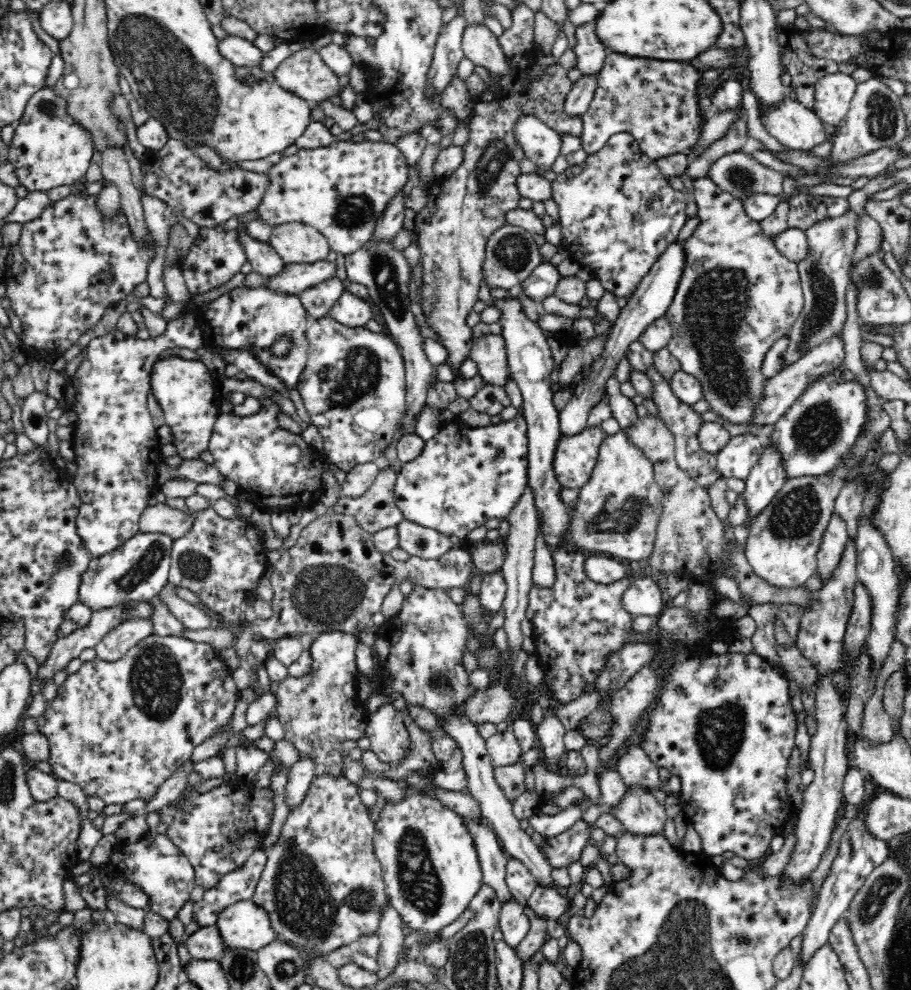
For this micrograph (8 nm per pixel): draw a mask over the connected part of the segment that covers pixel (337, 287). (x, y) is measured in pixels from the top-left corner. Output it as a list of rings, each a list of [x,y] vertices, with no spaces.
[[[336,276],[307,288],[299,299],[310,319],[319,319],[329,314],[332,305],[345,291],[342,280]]]

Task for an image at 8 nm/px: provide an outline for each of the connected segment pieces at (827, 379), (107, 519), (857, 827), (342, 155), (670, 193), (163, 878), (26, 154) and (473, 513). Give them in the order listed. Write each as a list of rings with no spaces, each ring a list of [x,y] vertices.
[[[840,368],[836,369],[833,373],[829,375],[820,377],[817,381],[814,381],[794,402],[793,406],[775,423],[774,432],[768,440],[772,445],[776,445],[776,449],[780,449],[782,457],[784,457],[784,467],[786,467],[786,473],[788,473],[789,478],[795,477],[820,477],[824,474],[830,473],[830,470],[836,469],[837,465],[841,462],[843,455],[847,454],[847,451],[855,444],[855,441],[859,438],[863,427],[865,426],[867,420],[867,404],[866,404],[866,393],[864,389],[860,389],[858,381],[855,382],[841,382],[838,379],[838,374],[840,374]]]
[[[192,312],[172,320],[172,325],[157,337],[146,340],[136,335],[122,333],[118,329],[102,337],[92,337],[85,357],[75,375],[67,380],[63,390],[65,408],[78,413],[78,421],[73,426],[72,449],[74,450],[76,470],[74,485],[81,505],[77,516],[76,526],[79,537],[84,541],[86,549],[92,557],[102,557],[118,546],[127,542],[134,534],[140,532],[138,520],[144,509],[148,507],[150,491],[150,470],[155,468],[157,461],[150,455],[152,446],[159,447],[156,428],[148,410],[148,394],[150,393],[150,370],[160,354],[170,348],[189,348],[197,350],[204,346],[204,337],[197,315]]]
[[[862,772],[864,777],[864,794],[859,804],[856,804],[856,810],[851,818],[850,824],[846,826],[844,834],[838,840],[838,852],[831,864],[831,868],[826,878],[823,880],[823,886],[820,890],[818,899],[818,908],[814,910],[804,932],[804,942],[802,942],[802,961],[808,961],[819,949],[822,949],[829,940],[832,928],[845,917],[849,905],[852,903],[858,890],[864,885],[866,877],[886,859],[890,858],[889,843],[880,838],[876,838],[866,826],[867,808],[871,800],[883,791],[882,788],[867,774]]]
[[[334,141],[330,146],[317,149],[298,149],[296,154],[282,157],[266,173],[269,185],[263,194],[260,206],[246,214],[242,221],[260,219],[270,224],[282,222],[302,222],[318,229],[328,241],[330,250],[344,255],[360,250],[373,236],[378,218],[384,214],[386,206],[403,189],[409,179],[410,165],[396,145],[382,141],[352,142]]]
[[[618,133],[613,137],[610,137],[610,140],[594,154],[588,155],[587,159],[580,165],[569,166],[567,169],[562,172],[562,174],[557,174],[554,182],[551,183],[553,190],[553,199],[556,201],[556,205],[559,207],[559,221],[561,222],[561,232],[563,234],[563,239],[561,244],[565,247],[569,253],[570,259],[577,262],[581,268],[588,268],[591,276],[594,276],[600,281],[600,284],[603,286],[604,290],[610,292],[614,295],[614,298],[618,300],[619,298],[631,297],[631,294],[635,292],[636,288],[640,284],[642,278],[650,270],[650,266],[658,260],[658,256],[666,250],[666,246],[670,242],[677,240],[678,233],[684,223],[687,221],[686,217],[686,205],[690,196],[684,191],[675,190],[668,183],[667,176],[660,172],[660,169],[657,167],[657,164],[648,158],[640,150],[638,141],[628,133]]]
[[[152,830],[138,841],[120,843],[109,857],[105,865],[106,875],[111,879],[122,879],[133,886],[140,888],[148,896],[149,904],[147,912],[154,912],[170,922],[178,918],[181,910],[191,899],[190,894],[195,888],[194,867],[190,864],[188,857],[176,846],[166,834],[159,834]]]
[[[44,86],[35,92],[16,124],[9,145],[9,162],[16,170],[21,185],[29,192],[47,192],[54,187],[71,186],[84,179],[94,157],[95,144],[90,131],[71,116],[66,99],[53,86]]]
[[[522,412],[508,422],[502,421],[501,423],[489,426],[484,426],[484,428],[468,428],[468,426],[464,426],[462,422],[460,422],[460,418],[456,417],[449,424],[443,424],[440,428],[440,432],[432,438],[432,440],[428,440],[424,446],[424,450],[422,450],[422,454],[418,456],[415,460],[411,462],[402,464],[400,472],[397,474],[396,485],[394,488],[394,495],[396,496],[394,502],[398,509],[402,511],[402,517],[404,519],[409,520],[410,522],[418,523],[422,526],[430,527],[446,536],[458,536],[459,539],[465,541],[465,536],[470,532],[470,530],[474,530],[474,528],[478,528],[478,526],[482,526],[488,518],[508,518],[510,514],[510,510],[514,508],[514,504],[516,501],[520,499],[522,492],[525,490],[527,483],[529,482],[528,475],[528,456],[529,456],[529,447],[528,447],[528,438],[527,438],[527,423],[523,418]]]

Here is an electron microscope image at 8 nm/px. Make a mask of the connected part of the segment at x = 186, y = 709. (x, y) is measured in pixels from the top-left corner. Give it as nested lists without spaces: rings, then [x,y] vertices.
[[[154,634],[144,638],[133,646],[122,658],[114,662],[104,662],[94,657],[94,660],[83,661],[78,671],[68,673],[64,684],[58,686],[57,696],[52,700],[44,700],[44,712],[36,717],[37,730],[47,739],[50,756],[46,760],[51,767],[51,772],[58,780],[79,784],[87,794],[94,794],[101,798],[107,805],[126,804],[131,800],[142,799],[145,804],[154,800],[155,794],[161,784],[164,784],[174,770],[186,763],[192,756],[193,750],[204,742],[208,736],[214,735],[218,726],[228,724],[234,706],[239,699],[240,692],[232,681],[233,670],[228,669],[222,662],[218,652],[212,650],[210,643],[194,642],[181,636],[156,636]]]

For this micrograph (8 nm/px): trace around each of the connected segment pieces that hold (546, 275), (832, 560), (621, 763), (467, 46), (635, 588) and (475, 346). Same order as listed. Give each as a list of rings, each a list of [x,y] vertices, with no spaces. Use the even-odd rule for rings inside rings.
[[[543,262],[533,270],[521,287],[528,298],[538,302],[554,295],[556,284],[560,278],[556,265],[552,265],[551,262]]]
[[[834,510],[822,536],[819,552],[816,555],[817,573],[822,576],[824,582],[838,568],[848,536],[845,520]]]
[[[634,743],[626,746],[626,750],[616,758],[616,770],[627,786],[641,786],[652,793],[658,786],[666,793],[678,794],[681,791],[681,778],[673,775],[667,783],[662,782],[656,764]]]
[[[485,24],[467,25],[462,37],[462,48],[466,58],[486,69],[492,77],[506,78],[512,74],[499,39]]]
[[[652,577],[633,580],[620,601],[622,609],[626,609],[626,613],[630,613],[632,618],[649,616],[653,620],[660,616],[662,606],[667,603],[667,599],[661,593],[660,584]]]
[[[492,333],[473,337],[470,359],[478,366],[479,375],[496,386],[504,386],[509,379],[506,345],[502,335]]]

